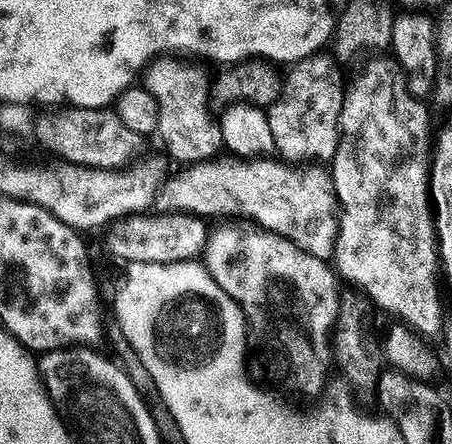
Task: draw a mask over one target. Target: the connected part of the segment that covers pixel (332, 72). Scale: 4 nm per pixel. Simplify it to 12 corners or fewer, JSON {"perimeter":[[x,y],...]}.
{"perimeter":[[329,54],[283,75],[267,107],[281,159],[336,154],[346,78]]}

